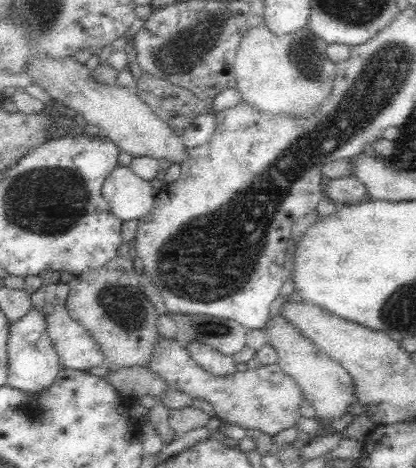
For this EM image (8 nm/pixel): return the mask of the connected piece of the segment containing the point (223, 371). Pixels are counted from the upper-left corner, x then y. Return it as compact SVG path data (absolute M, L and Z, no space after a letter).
M191 342L186 349L193 357L194 362L213 376L232 376L237 372L231 355L221 354L200 342Z

